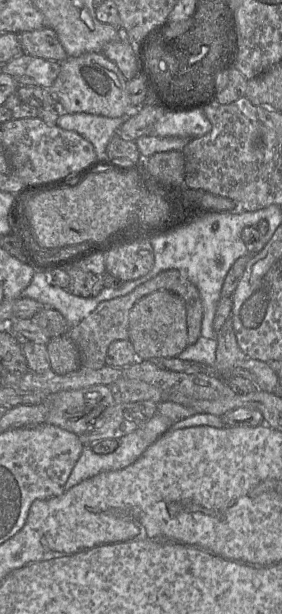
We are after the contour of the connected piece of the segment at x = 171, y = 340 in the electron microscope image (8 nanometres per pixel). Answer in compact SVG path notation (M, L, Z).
M167 290L155 291L137 301L129 313L129 338L138 360L177 357L186 347L187 313L184 300Z

